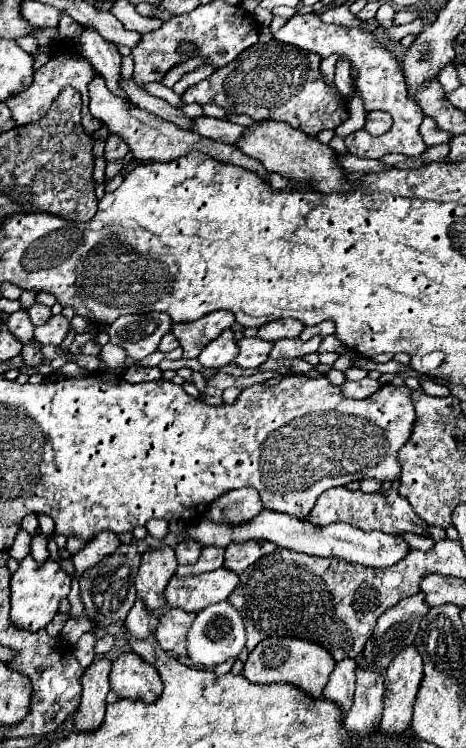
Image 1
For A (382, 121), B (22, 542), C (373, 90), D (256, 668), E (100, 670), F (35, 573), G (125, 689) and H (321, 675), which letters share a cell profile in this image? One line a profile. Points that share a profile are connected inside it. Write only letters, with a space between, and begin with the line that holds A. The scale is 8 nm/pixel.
A
B
C
D H
E
F
G

